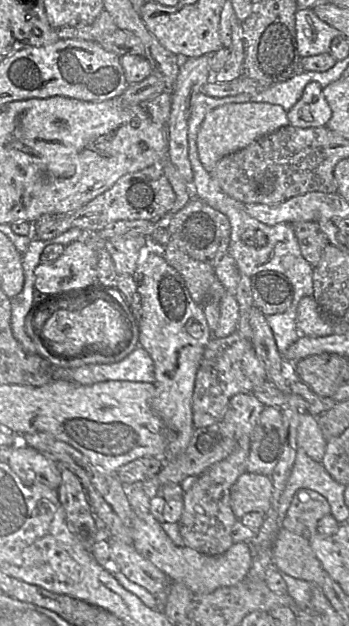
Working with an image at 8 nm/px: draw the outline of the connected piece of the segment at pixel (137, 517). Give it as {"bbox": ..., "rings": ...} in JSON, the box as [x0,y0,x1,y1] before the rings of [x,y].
{"bbox":[133,512,252,593],"rings":[[[150,512],[134,513],[133,545],[172,582],[182,582],[196,593],[210,593],[217,588],[233,586],[244,580],[252,565],[252,546],[249,542],[234,542],[223,554],[207,555],[195,549],[175,545]]]}

